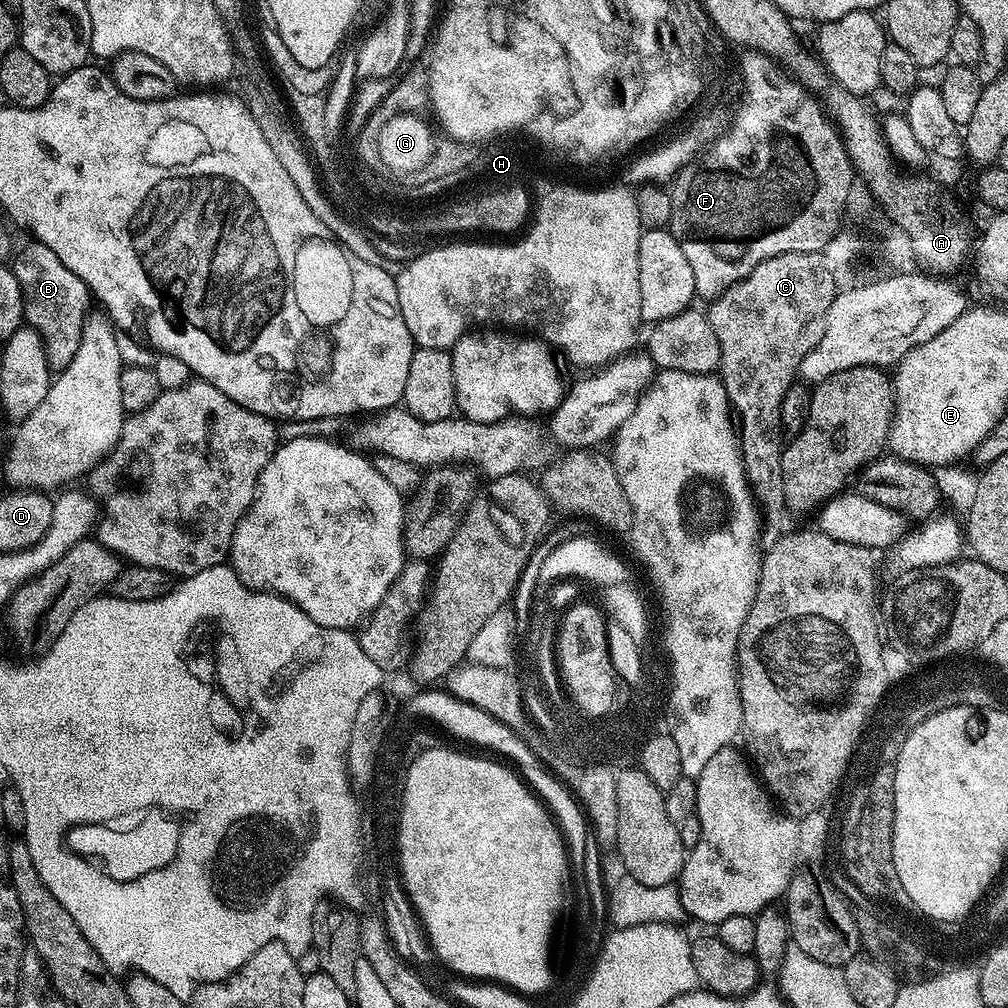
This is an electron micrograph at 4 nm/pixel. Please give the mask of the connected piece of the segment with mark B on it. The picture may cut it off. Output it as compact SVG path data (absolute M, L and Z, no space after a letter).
M28 243L21 248L19 245L10 260L24 299L24 324L42 338L49 369L61 370L71 362L82 342L83 322L90 312L90 293L86 282L82 282L74 270L62 266L62 258L58 258L50 246Z

